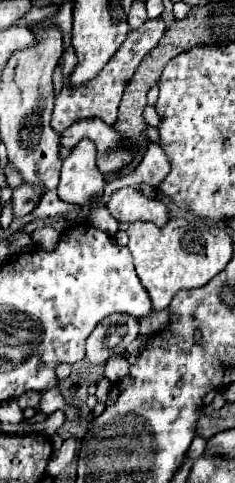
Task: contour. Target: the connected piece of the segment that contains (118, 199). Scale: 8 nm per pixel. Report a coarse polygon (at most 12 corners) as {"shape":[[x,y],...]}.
{"shape":[[132,186],[116,190],[108,210],[118,222],[170,220],[164,202]]}

